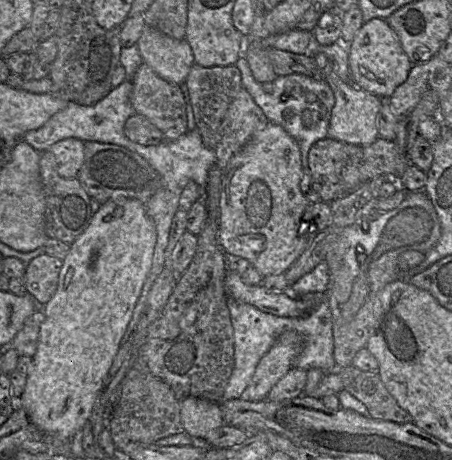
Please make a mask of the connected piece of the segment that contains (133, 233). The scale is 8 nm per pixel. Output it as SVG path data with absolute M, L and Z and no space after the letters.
M116 198L100 205L87 228L70 244L56 291L42 307L45 319L40 325L37 351L32 357L24 391L16 399L16 406L25 410L38 429L71 439L84 427L152 267L156 239L156 226L147 215L145 204L137 199Z

